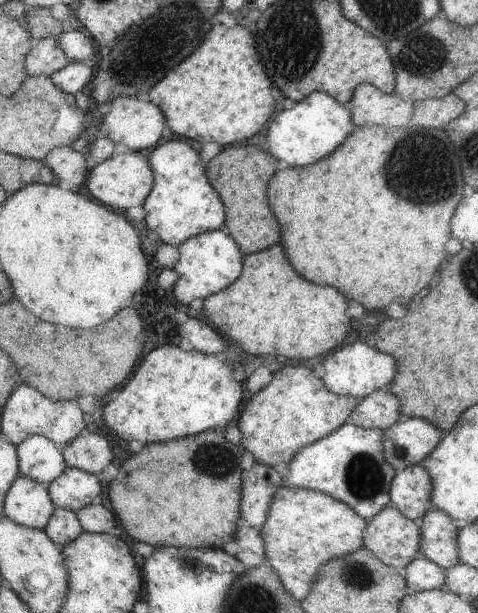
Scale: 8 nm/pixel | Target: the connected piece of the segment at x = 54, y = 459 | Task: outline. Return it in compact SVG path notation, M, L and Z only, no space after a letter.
M42 435L28 437L17 447L21 474L47 486L68 467L64 449Z

